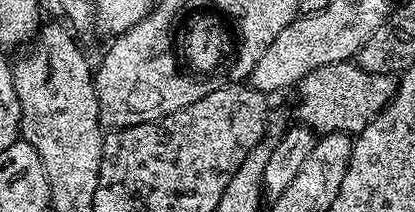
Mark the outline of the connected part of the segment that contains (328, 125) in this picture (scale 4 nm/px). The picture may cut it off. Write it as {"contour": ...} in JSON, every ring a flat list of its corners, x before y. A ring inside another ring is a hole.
{"contour":[[355,61,330,63,313,69,298,83,299,104,295,111,299,114,298,122,319,135,332,135,335,131,358,133,386,109,396,90,396,76,369,73]]}

